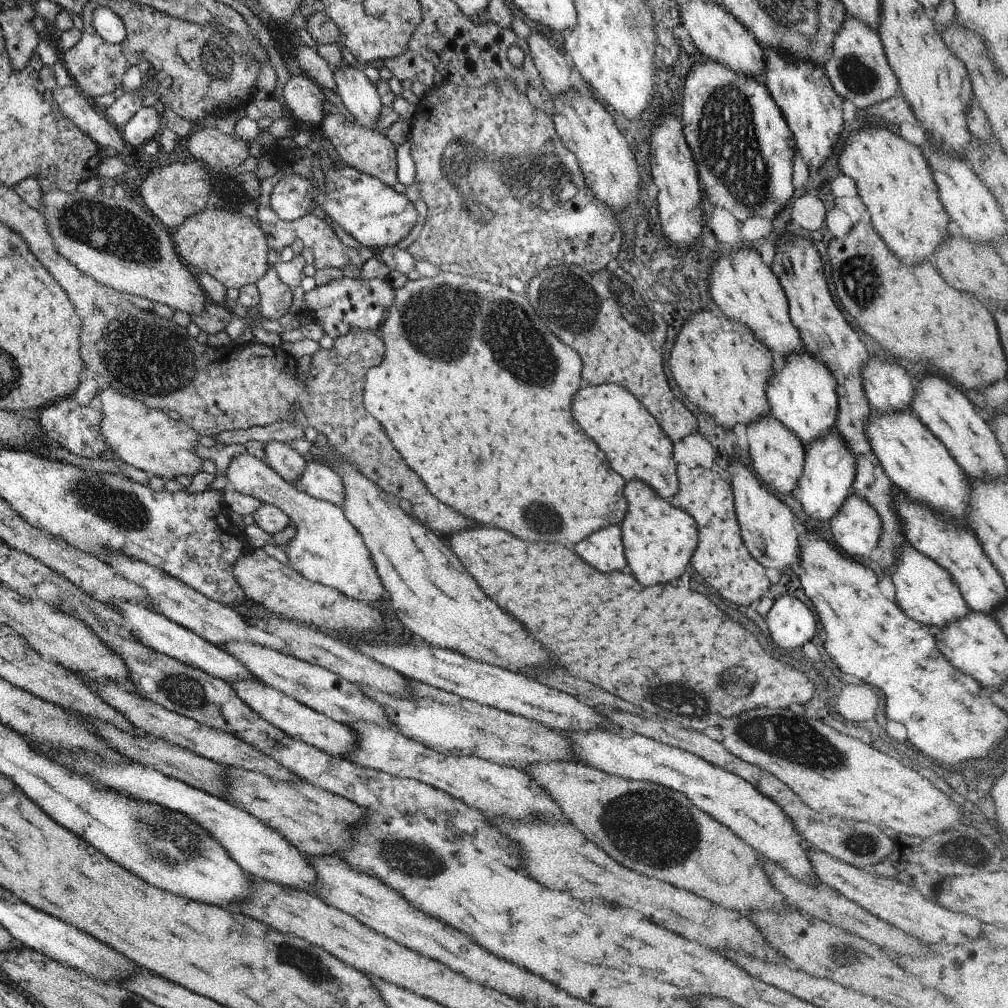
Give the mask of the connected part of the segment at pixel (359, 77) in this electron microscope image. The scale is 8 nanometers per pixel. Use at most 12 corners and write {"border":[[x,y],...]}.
{"border":[[361,69],[332,72],[335,94],[357,124],[374,129],[381,103]]}

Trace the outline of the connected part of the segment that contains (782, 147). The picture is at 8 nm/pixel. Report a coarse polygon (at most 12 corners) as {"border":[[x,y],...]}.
{"border":[[700,58],[682,133],[707,200],[772,220],[793,135],[761,79]]}

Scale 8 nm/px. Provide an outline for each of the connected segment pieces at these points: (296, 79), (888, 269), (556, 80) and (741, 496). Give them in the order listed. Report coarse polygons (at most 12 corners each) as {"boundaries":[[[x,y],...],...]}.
{"boundaries":[[[290,76],[282,96],[302,126],[322,119],[327,98],[305,76]],[[871,224],[832,237],[839,306],[951,382],[1005,378],[991,314]],[[541,33],[525,39],[541,84],[552,95],[574,89],[571,64]],[[746,458],[727,459],[740,537],[761,566],[798,564],[793,515]]]}

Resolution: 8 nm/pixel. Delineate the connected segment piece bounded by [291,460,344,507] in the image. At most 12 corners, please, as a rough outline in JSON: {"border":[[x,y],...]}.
{"border":[[308,461],[297,489],[341,507],[341,477],[319,461]]}

